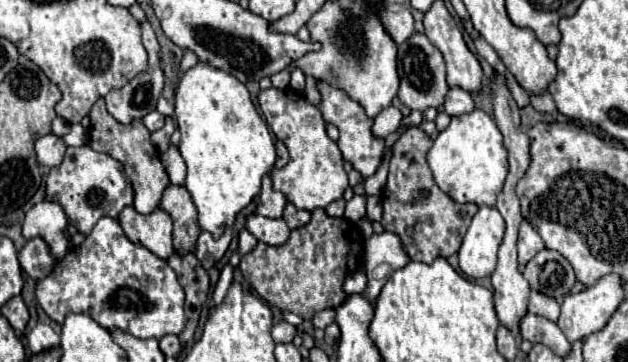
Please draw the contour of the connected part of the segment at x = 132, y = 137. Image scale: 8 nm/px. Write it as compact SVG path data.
M104 99L96 101L90 113L90 131L88 131L88 145L94 151L106 153L114 159L118 159L126 171L126 175L132 181L134 187L134 209L140 215L150 215L150 211L156 211L160 207L162 191L170 185L170 179L164 171L164 165L160 163L160 157L156 155L156 147L150 143L150 131L146 131L142 121L134 121L132 125L120 125L112 115L106 111Z

